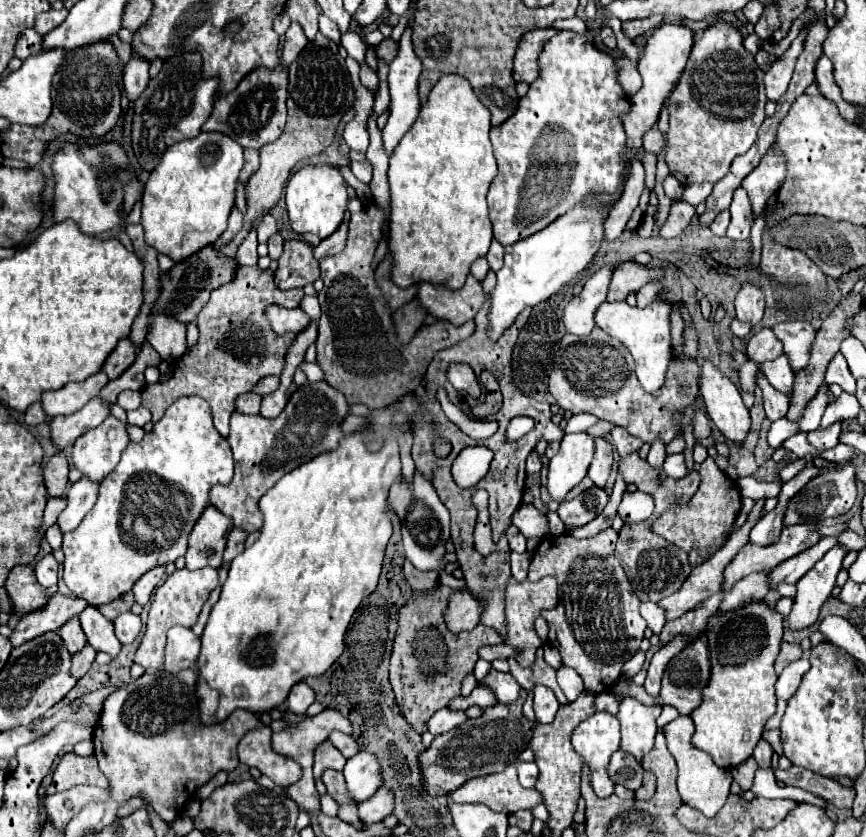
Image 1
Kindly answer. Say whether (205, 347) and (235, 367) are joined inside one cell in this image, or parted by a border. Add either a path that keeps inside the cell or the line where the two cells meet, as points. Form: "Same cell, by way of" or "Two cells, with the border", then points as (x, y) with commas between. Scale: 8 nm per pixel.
Same cell, by way of (220, 356)

